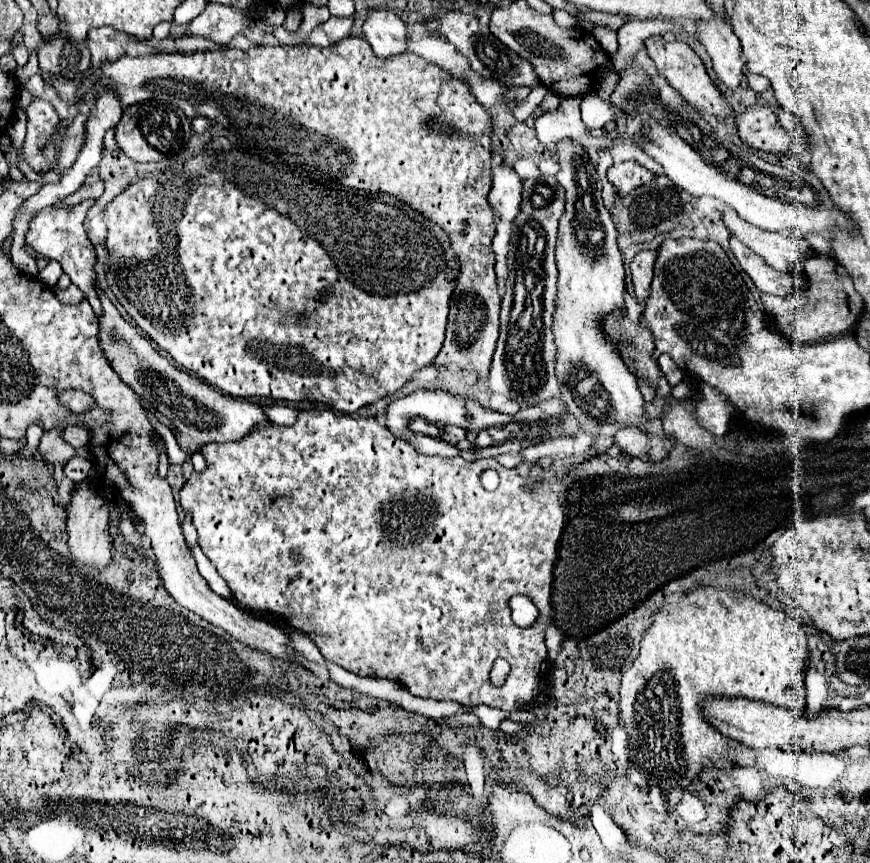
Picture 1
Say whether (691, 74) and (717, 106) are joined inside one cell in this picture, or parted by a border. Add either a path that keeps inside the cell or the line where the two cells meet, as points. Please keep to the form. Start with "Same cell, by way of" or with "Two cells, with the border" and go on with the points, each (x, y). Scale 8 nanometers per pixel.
Same cell, by way of (718, 105)

